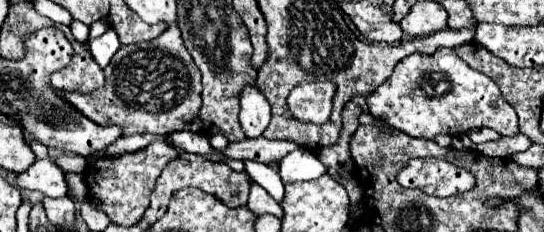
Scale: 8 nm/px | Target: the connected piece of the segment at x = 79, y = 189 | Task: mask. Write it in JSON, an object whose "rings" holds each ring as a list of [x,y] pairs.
{"rings":[[[67,173],[67,183],[69,183],[69,189],[71,189],[71,193],[69,195],[73,195],[73,197],[77,197],[79,201],[83,199],[83,195],[87,195],[87,185],[85,185],[85,181],[83,181],[83,177],[81,175],[77,175],[77,173]]]}

